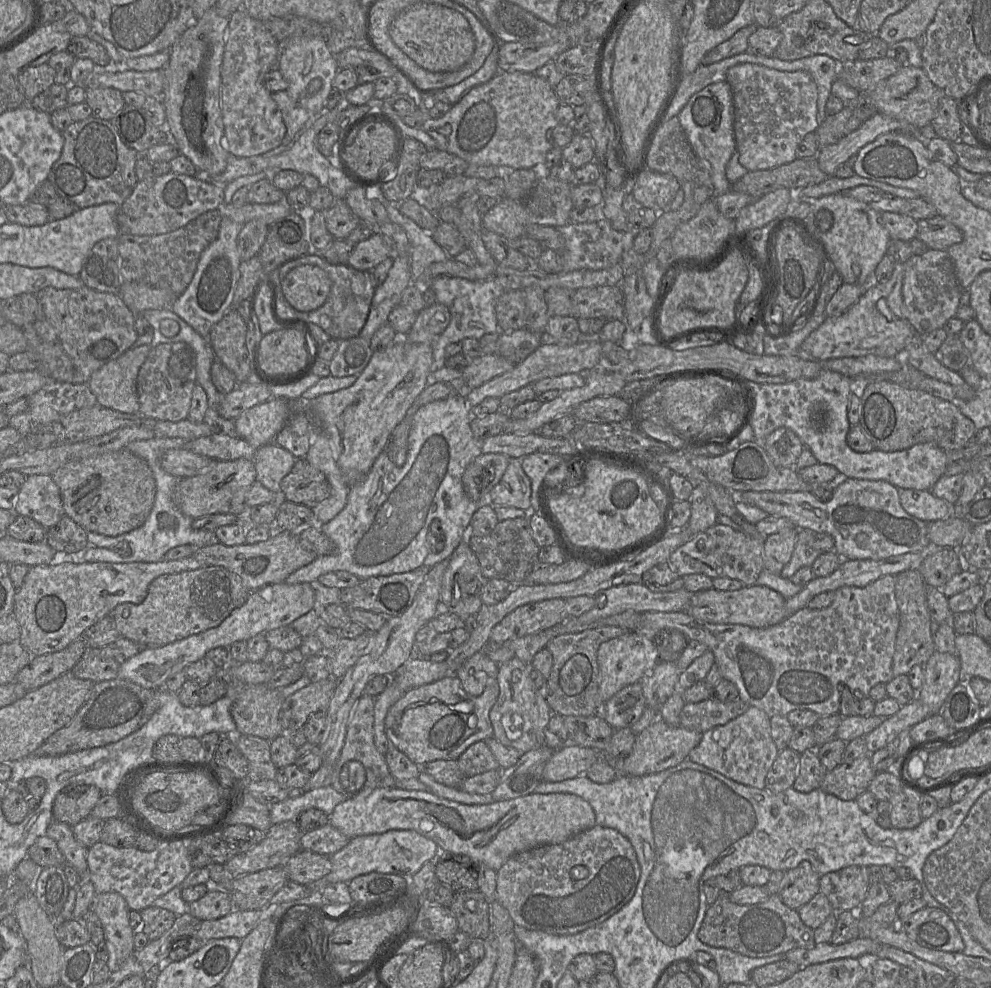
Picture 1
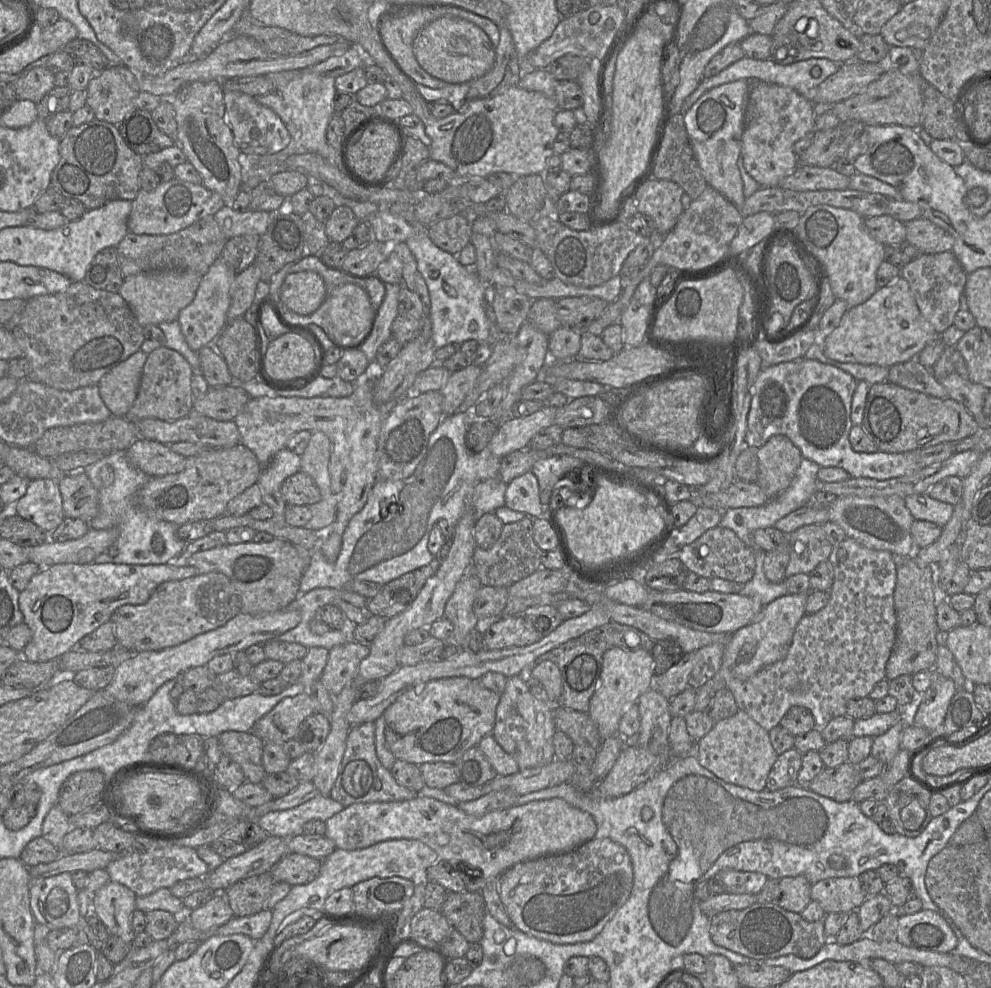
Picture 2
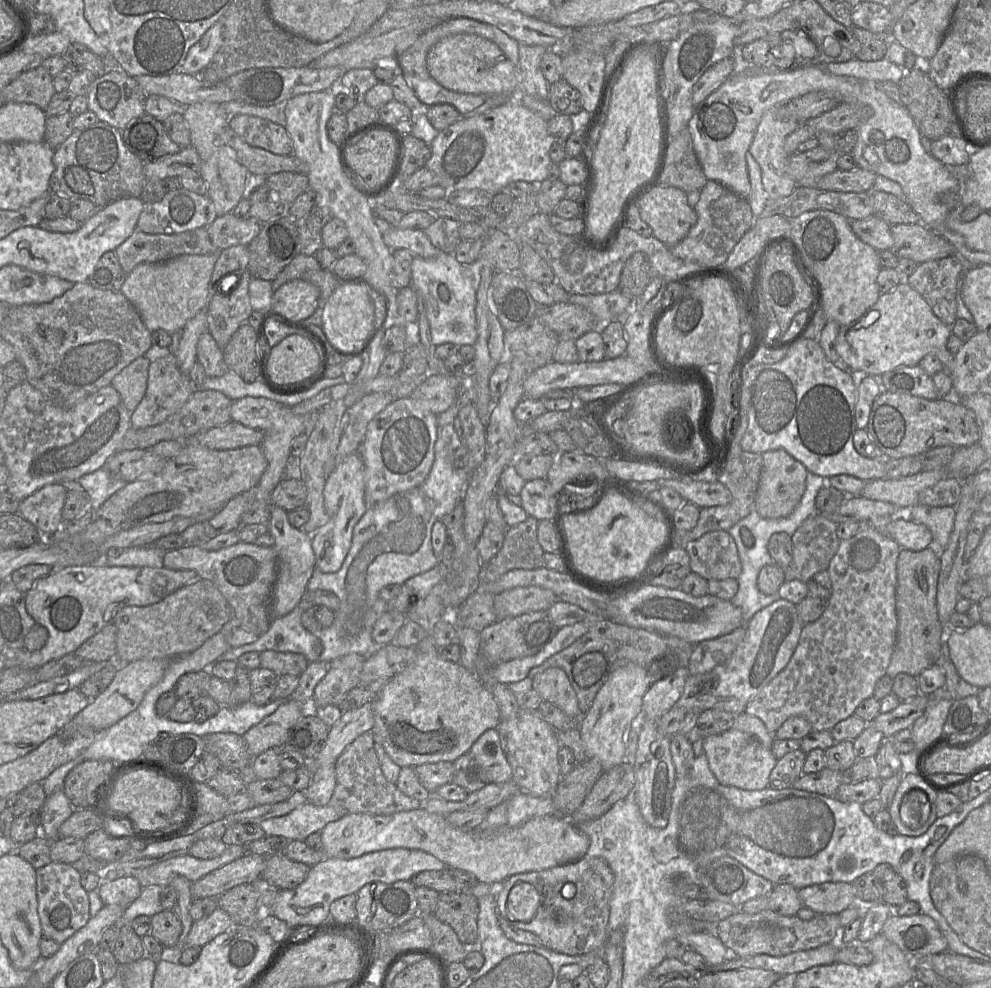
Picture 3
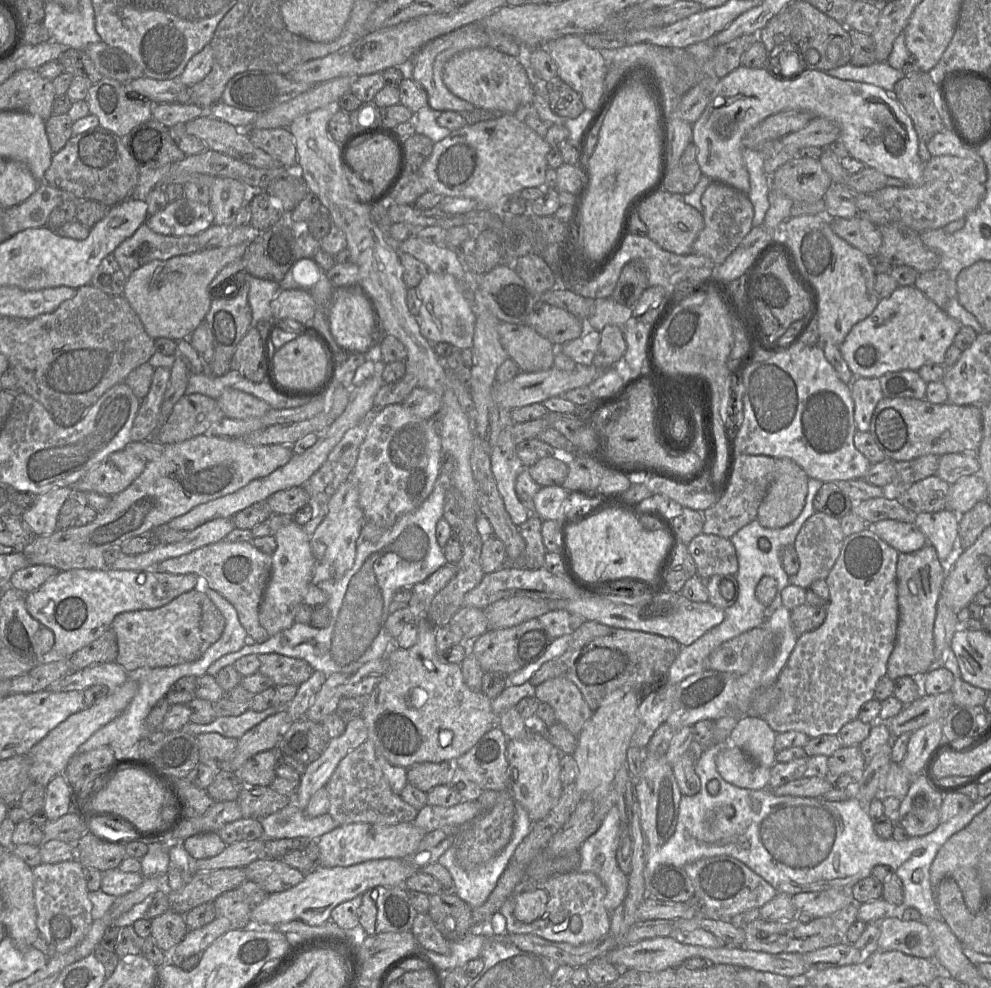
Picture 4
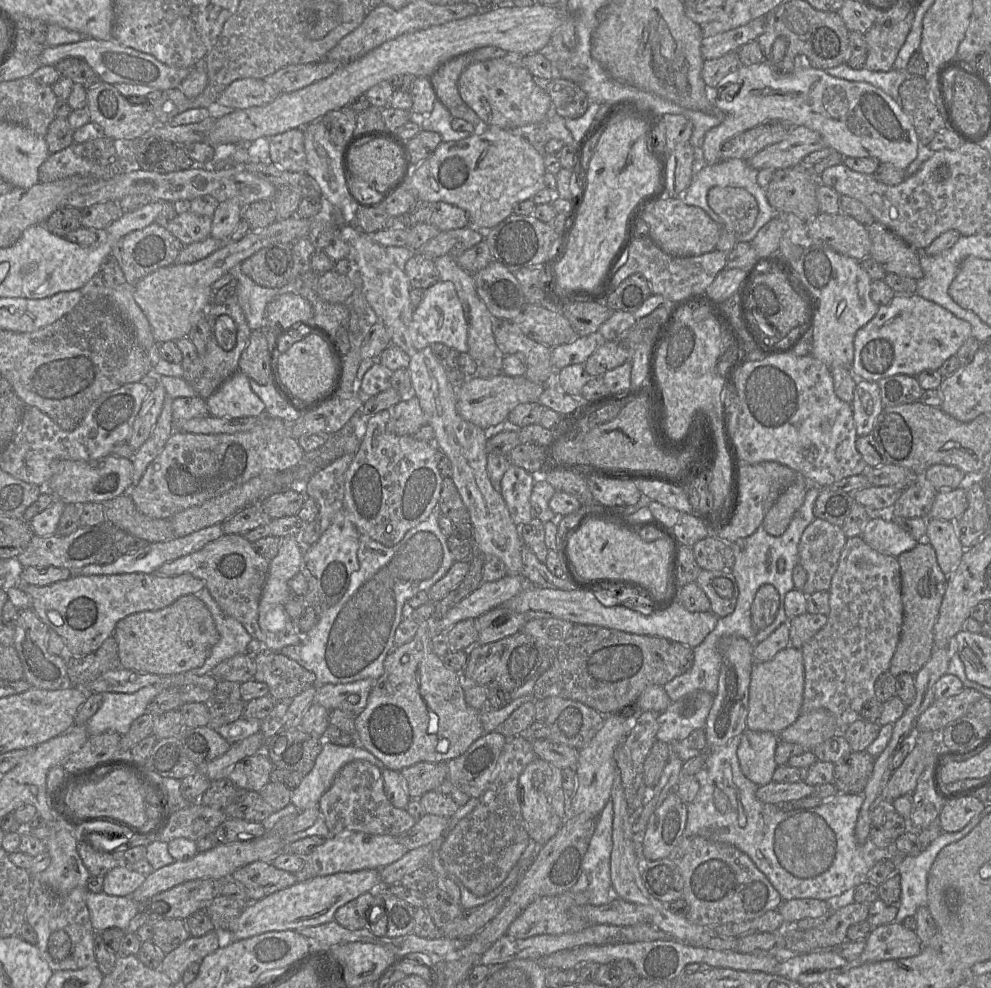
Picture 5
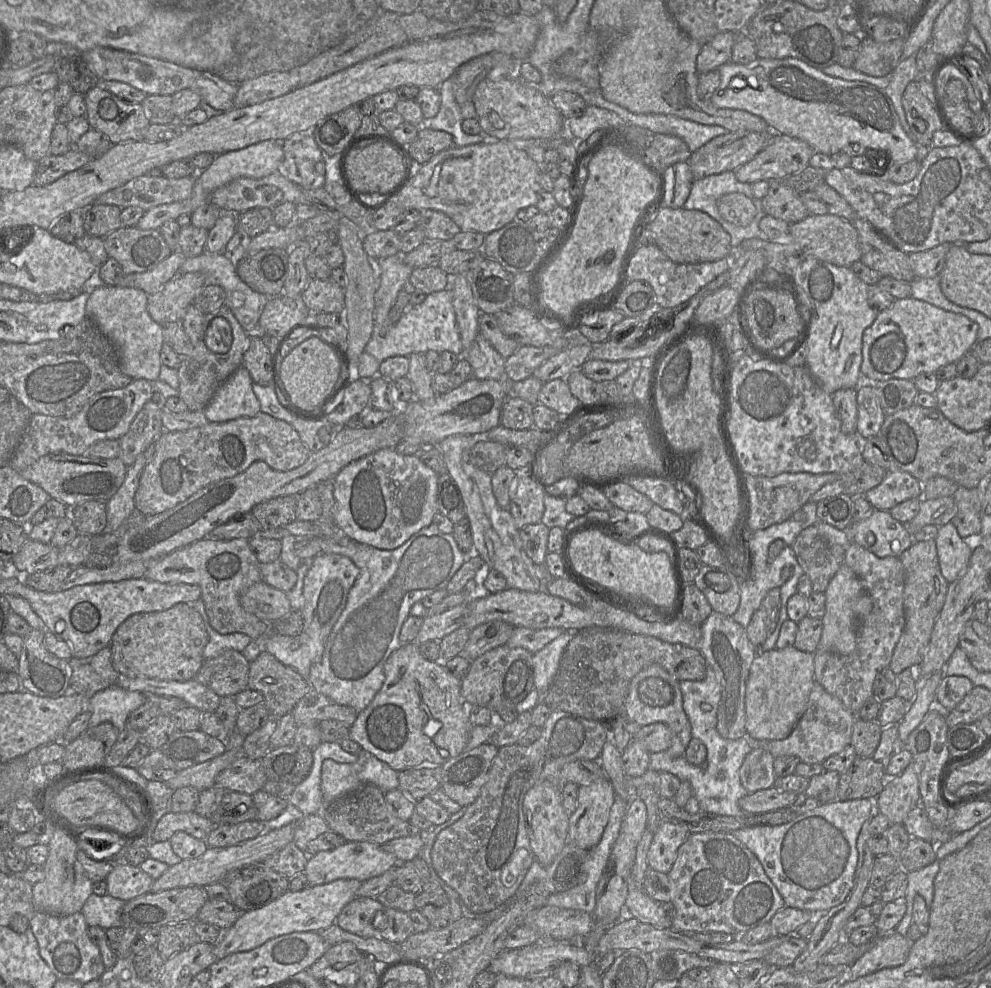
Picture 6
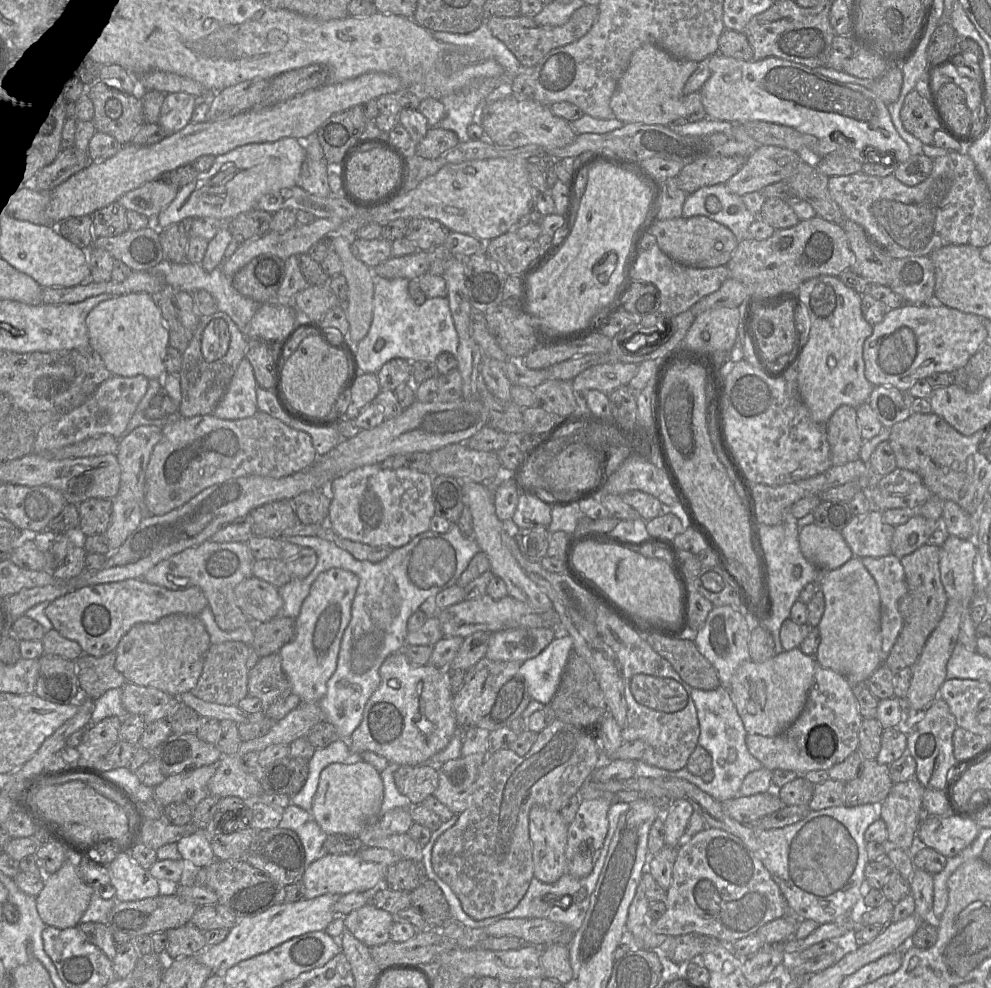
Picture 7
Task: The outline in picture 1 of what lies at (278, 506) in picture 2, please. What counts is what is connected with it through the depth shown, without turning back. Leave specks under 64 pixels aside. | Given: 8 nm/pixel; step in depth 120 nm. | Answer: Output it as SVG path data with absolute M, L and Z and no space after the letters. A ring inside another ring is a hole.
M274 441L257 448L253 458L256 481L267 489L280 493L281 481L290 472L295 460L289 451Z

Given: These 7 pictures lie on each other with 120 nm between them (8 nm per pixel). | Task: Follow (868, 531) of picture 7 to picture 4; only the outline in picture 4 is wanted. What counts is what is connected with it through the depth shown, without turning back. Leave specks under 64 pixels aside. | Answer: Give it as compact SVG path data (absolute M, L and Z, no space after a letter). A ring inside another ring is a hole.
M885 519L867 528L899 553L915 552L928 544L925 535L913 523Z

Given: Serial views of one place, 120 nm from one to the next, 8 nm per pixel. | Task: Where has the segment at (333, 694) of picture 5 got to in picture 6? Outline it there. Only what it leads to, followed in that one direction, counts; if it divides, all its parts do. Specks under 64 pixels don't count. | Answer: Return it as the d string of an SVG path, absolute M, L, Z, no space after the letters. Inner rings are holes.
M313 689L298 701L292 714L297 727L300 724L318 724L332 719L344 723L349 729L358 716L354 709L337 704Z

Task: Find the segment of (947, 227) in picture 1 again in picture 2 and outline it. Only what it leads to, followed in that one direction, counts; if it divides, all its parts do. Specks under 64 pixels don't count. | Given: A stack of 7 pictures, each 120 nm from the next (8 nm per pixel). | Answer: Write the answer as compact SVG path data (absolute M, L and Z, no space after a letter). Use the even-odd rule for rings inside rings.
M925 218L905 222L906 242L918 248L922 253L935 254L951 251L954 237Z

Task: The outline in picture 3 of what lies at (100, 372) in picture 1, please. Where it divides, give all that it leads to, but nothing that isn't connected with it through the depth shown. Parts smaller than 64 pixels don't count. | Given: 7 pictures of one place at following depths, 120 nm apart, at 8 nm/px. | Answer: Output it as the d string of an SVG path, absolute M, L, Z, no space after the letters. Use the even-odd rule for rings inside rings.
M141 356L125 367L111 382L130 412L136 409L145 395L149 364L150 361Z

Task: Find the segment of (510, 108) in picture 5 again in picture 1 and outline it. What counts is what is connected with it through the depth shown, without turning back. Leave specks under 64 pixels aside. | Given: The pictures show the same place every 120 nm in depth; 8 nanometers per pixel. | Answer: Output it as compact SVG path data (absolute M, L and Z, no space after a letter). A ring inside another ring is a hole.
M420 2L403 10L391 23L390 36L396 46L420 67L431 72L451 72L468 63L475 51L475 36L467 19L459 12L434 3Z

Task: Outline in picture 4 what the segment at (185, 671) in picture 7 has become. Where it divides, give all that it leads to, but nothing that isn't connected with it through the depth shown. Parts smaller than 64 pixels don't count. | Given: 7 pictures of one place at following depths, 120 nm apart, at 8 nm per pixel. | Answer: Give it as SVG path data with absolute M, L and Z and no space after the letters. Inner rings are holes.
M202 587L183 593L157 609L120 613L111 625L117 635L116 663L129 674L138 674L198 660L221 637L225 625L224 616Z

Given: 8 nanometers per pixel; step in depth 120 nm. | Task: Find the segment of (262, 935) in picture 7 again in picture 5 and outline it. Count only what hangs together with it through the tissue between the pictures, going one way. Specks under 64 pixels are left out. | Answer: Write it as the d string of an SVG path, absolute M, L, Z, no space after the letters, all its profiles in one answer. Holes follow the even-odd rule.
M368 869L355 872L339 872L327 876L316 876L305 882L274 892L256 902L246 905L230 934L231 941L247 939L273 931L296 931L315 927L334 920L336 911L360 895L381 889L379 870Z

